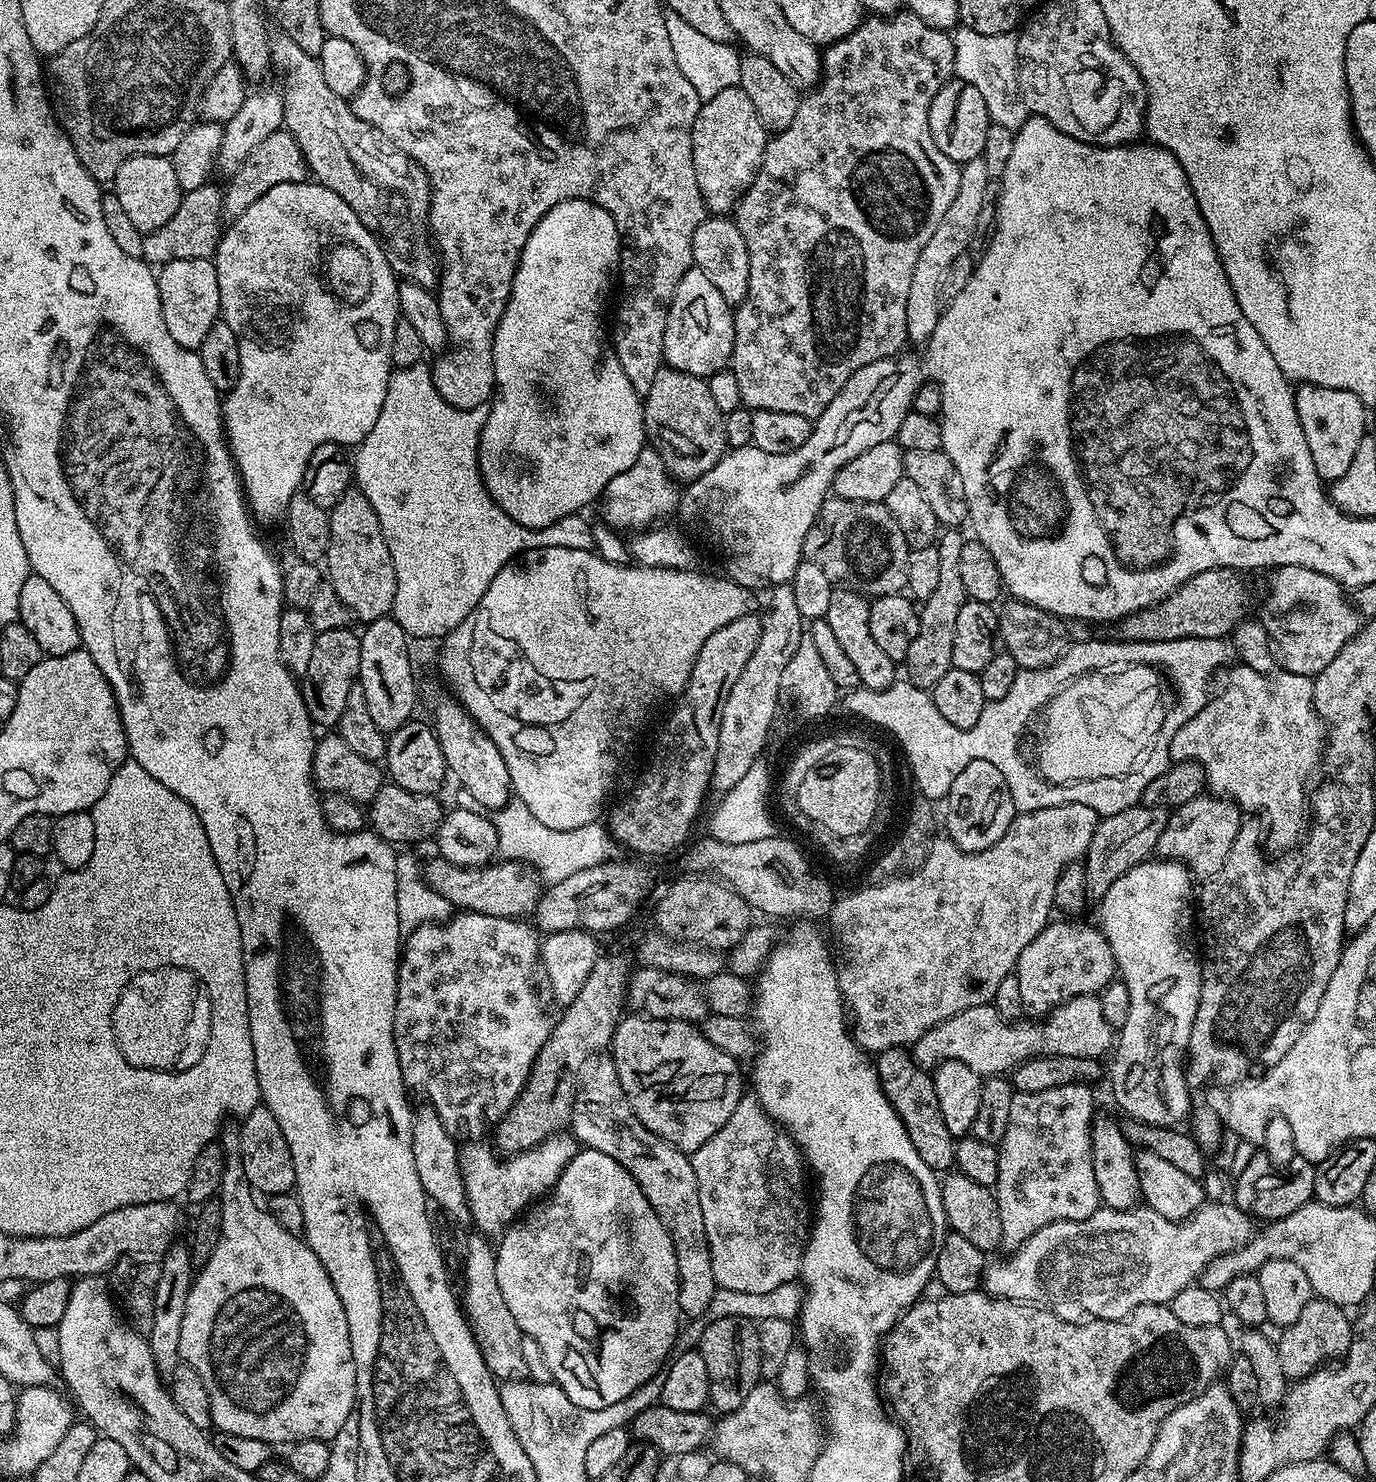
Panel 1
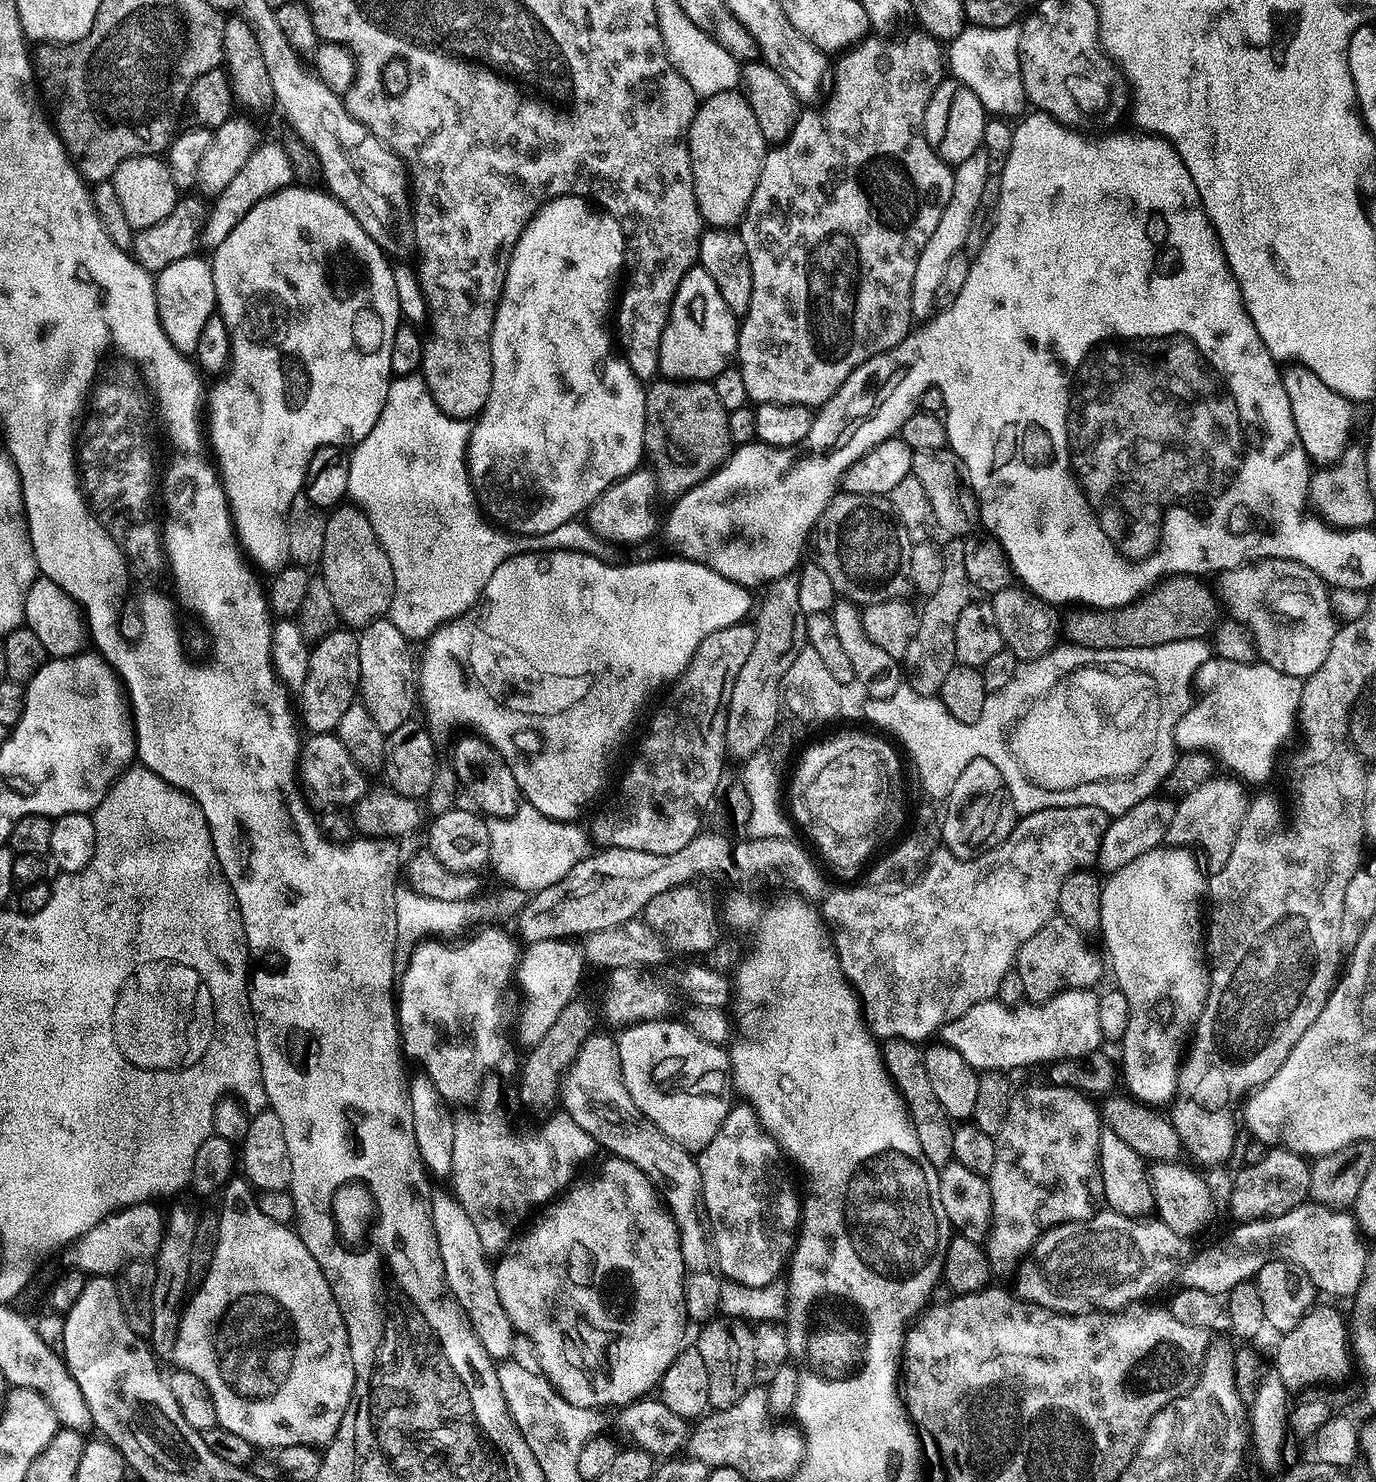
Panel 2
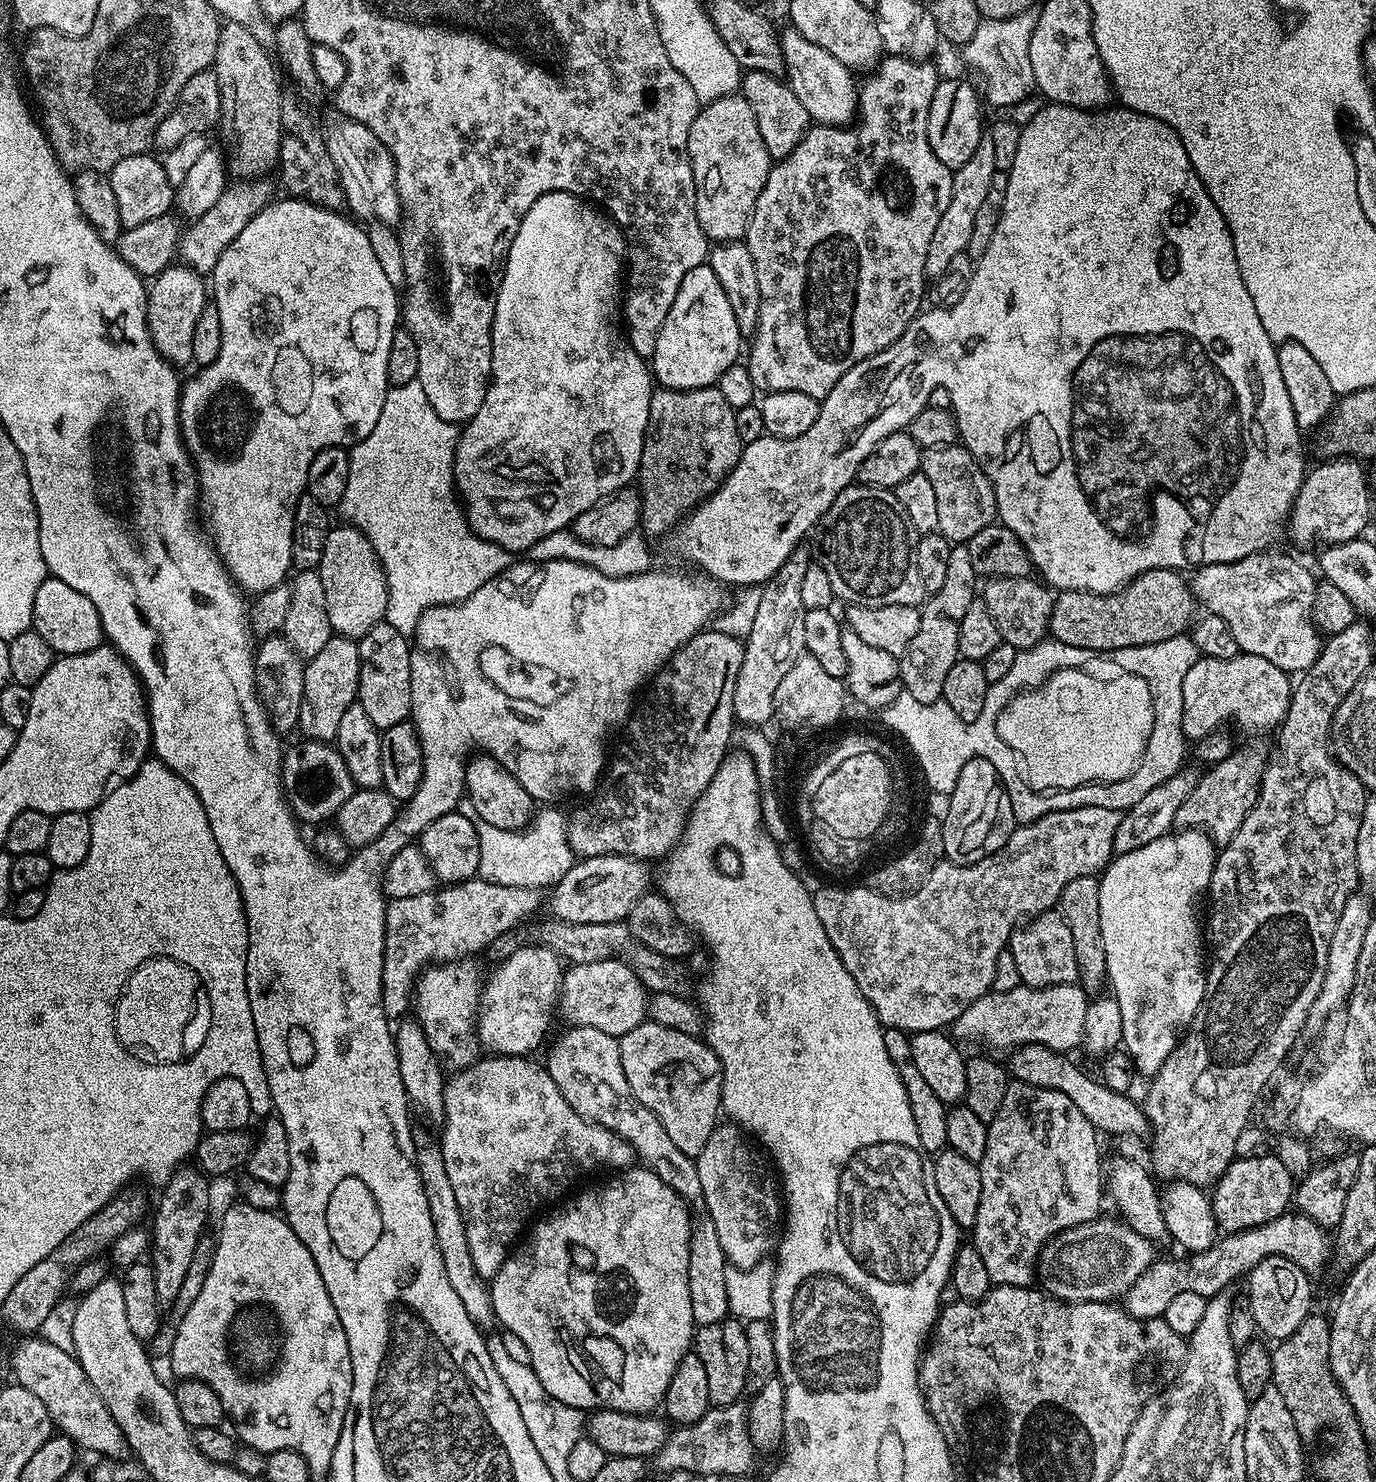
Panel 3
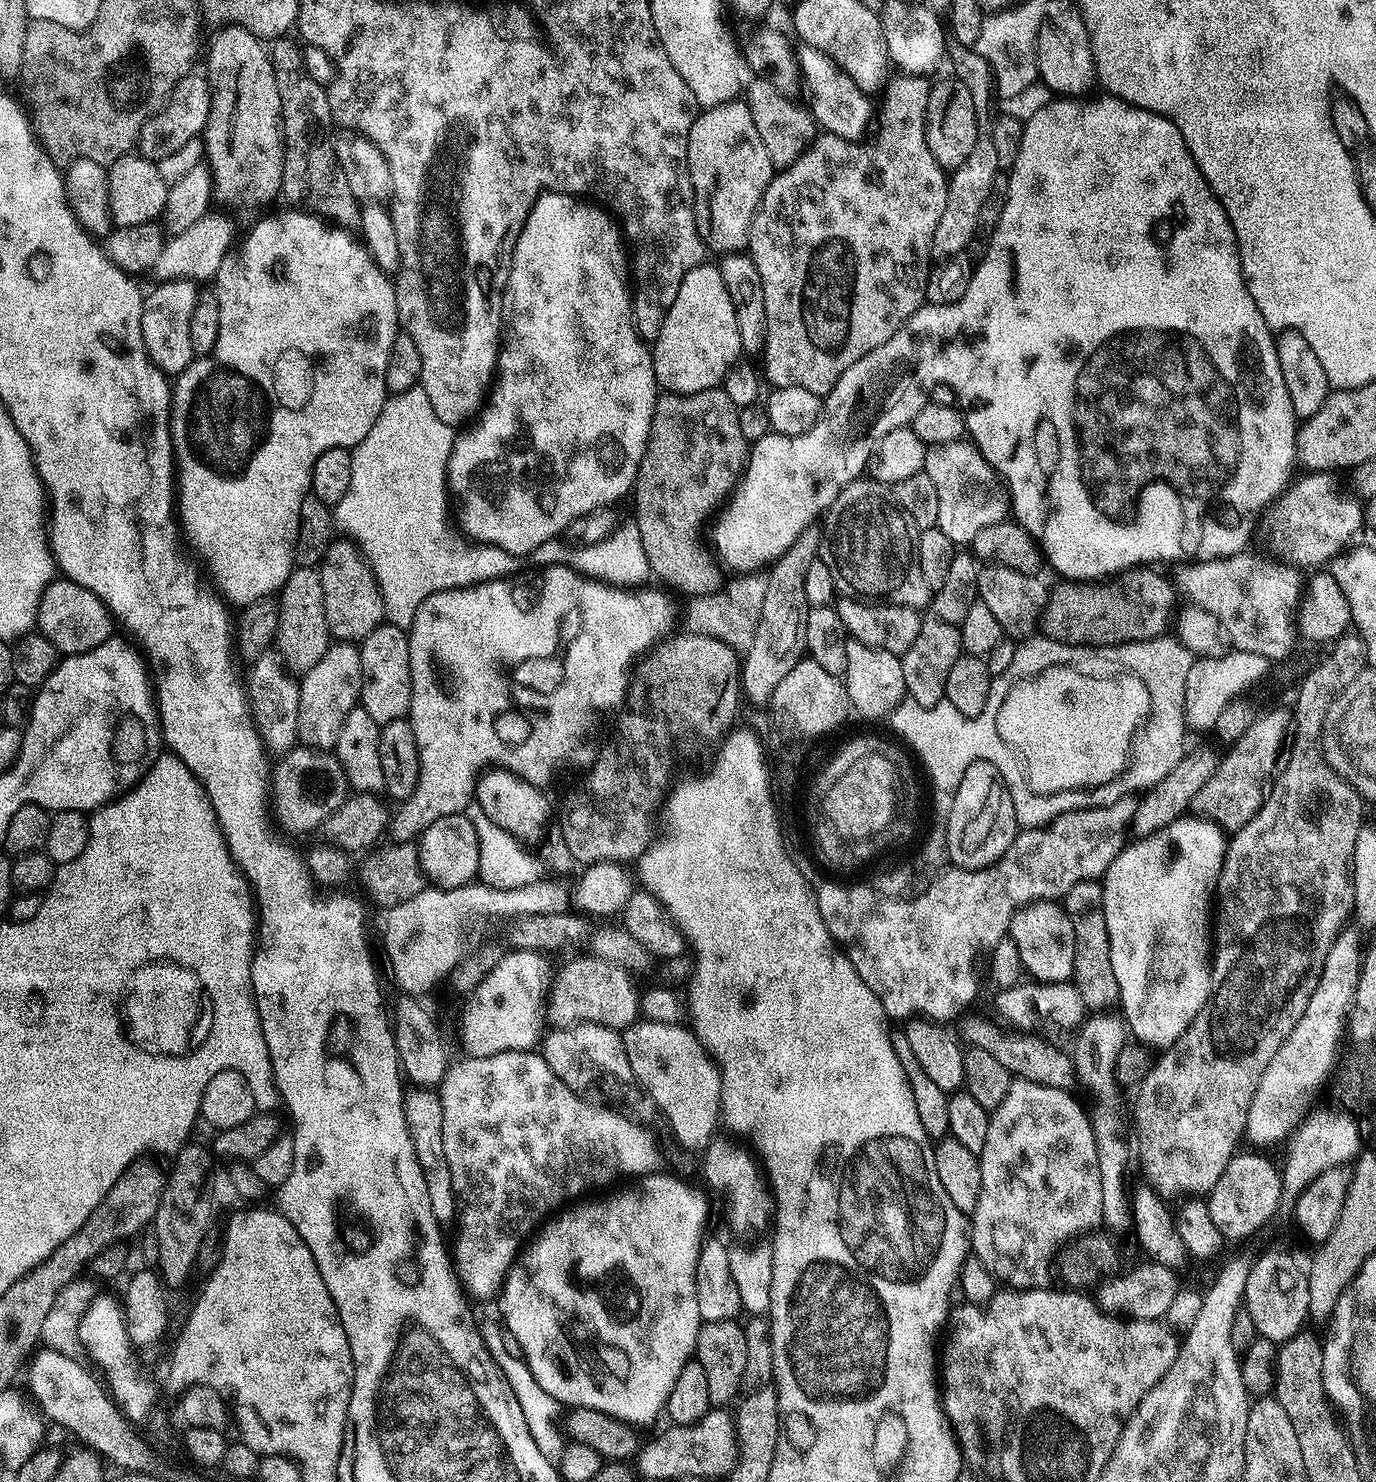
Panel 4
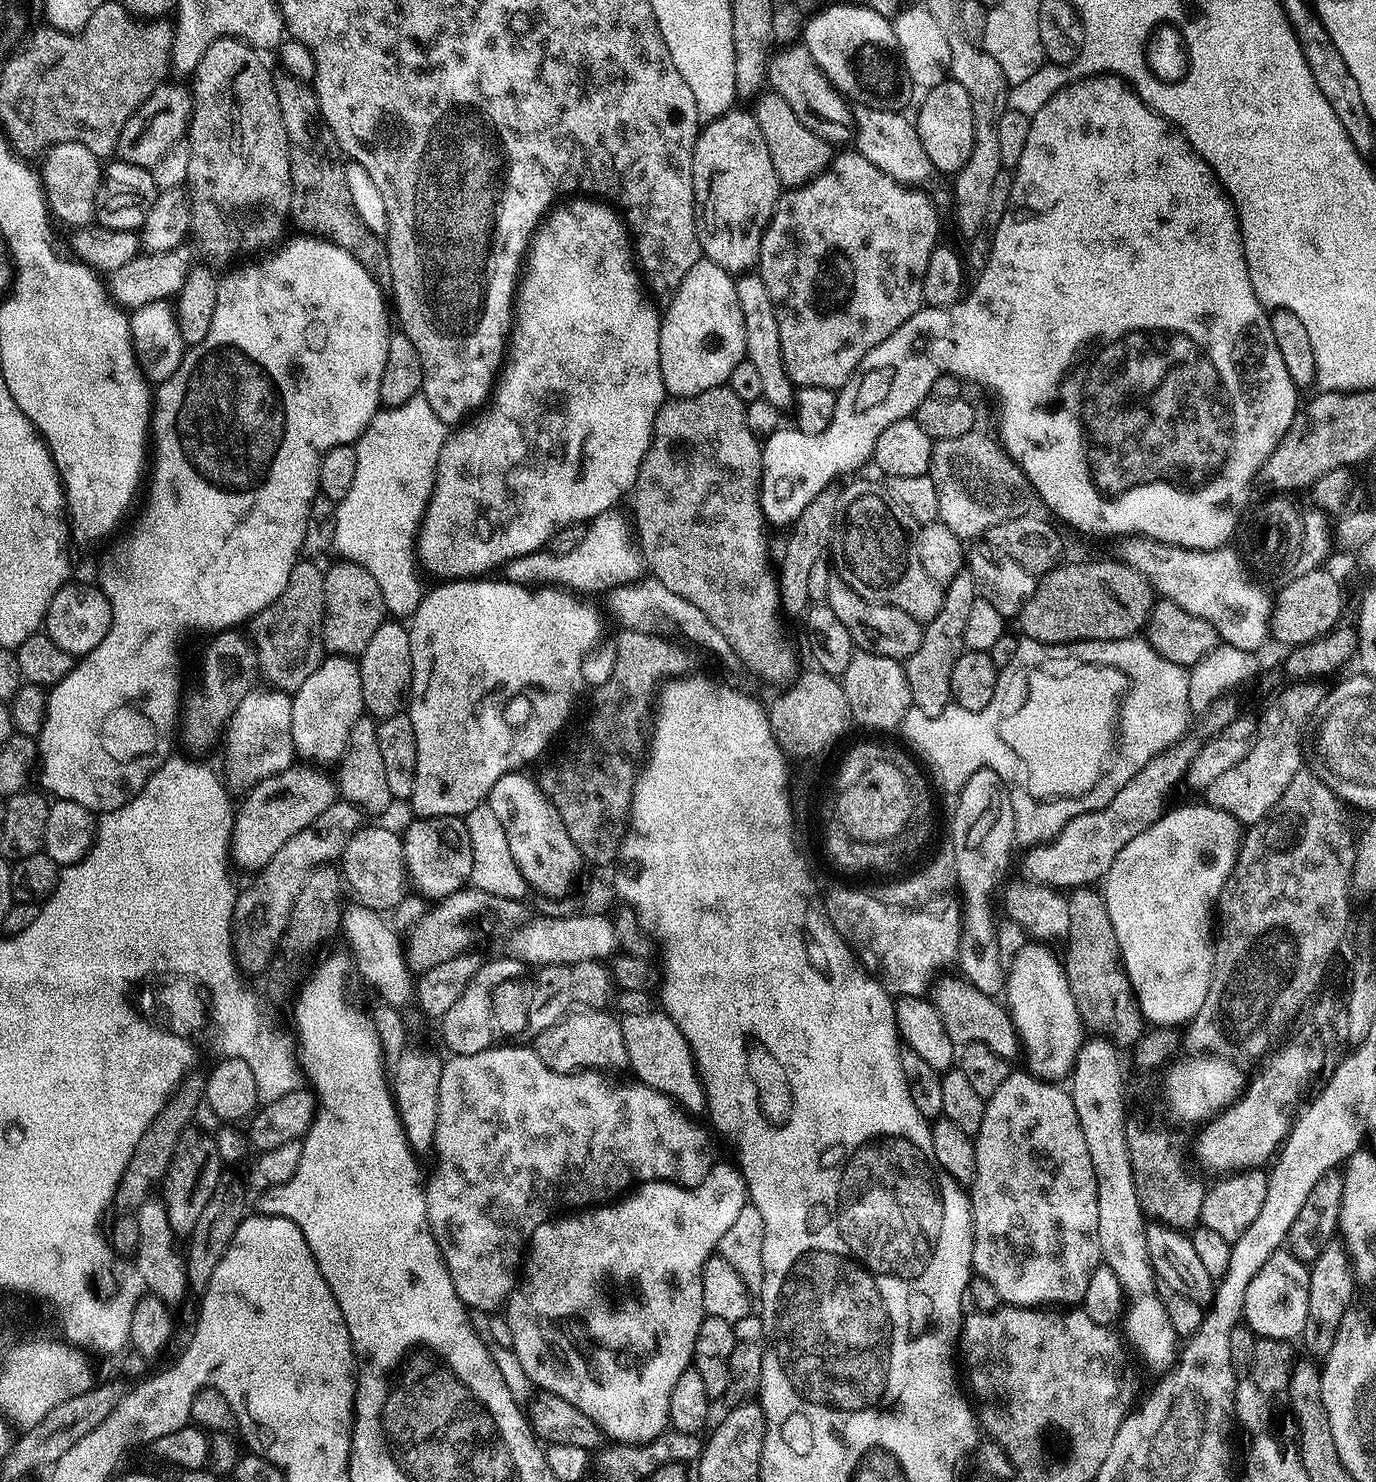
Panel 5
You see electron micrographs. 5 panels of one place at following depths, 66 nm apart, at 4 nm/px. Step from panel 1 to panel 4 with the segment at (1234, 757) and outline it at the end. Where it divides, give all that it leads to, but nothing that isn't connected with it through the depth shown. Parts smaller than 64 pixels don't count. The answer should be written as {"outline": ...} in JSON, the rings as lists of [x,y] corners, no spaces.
{"outline":[[[1229,650],[1218,658],[1202,656],[1193,659],[1190,674],[1186,674],[1186,702],[1184,703],[1184,723],[1189,729],[1214,729],[1218,722],[1218,714],[1225,709],[1226,704],[1236,696],[1243,696],[1251,684],[1267,677],[1270,672],[1270,661],[1262,654],[1237,652]]]}

